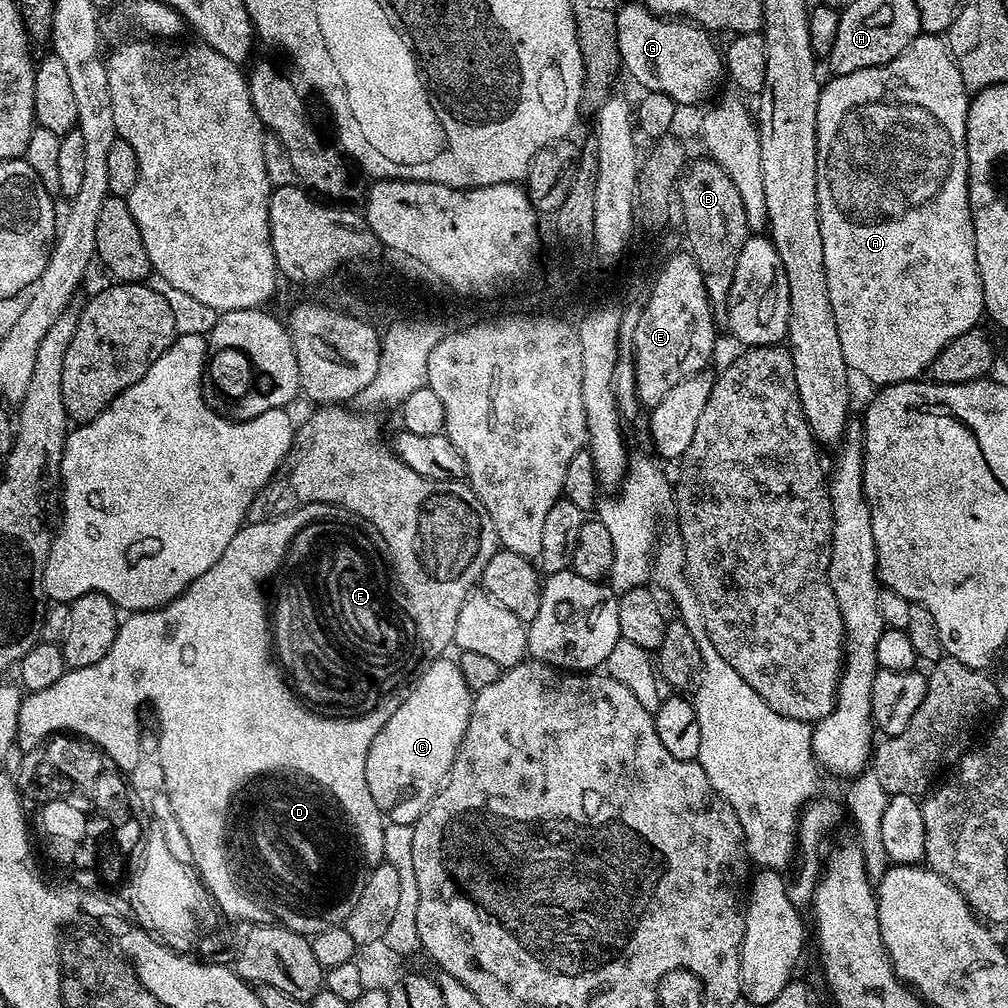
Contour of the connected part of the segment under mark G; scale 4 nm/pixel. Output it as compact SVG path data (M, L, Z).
M626 2L620 7L618 14L618 50L620 51L620 63L625 73L629 72L638 83L641 89L650 92L669 93L677 105L696 106L703 96L708 96L723 81L726 76L726 69L722 59L721 49L716 49L713 33L708 29L693 24L691 20L683 18L665 18L655 16L642 2Z

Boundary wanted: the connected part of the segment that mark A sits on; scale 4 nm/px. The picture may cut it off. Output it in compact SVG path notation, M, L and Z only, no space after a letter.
M921 34L921 35L918 35L918 36L916 36L916 37L915 37L915 38L914 38L914 42L910 42L910 46L906 46L906 50L902 50L902 54L898 54L898 58L894 58L894 59L893 59L893 60L891 60L891 61L890 61L890 62L886 62L886 63L885 63L885 64L883 64L883 65L882 65L882 66L878 66L878 67L877 67L877 68L863 68L863 69L862 69L862 70L854 70L854 74L842 74L842 75L841 75L841 76L832 76L832 77L831 77L831 79L829 79L829 81L830 81L830 82L829 82L829 84L828 84L828 81L827 81L827 83L825 83L825 84L824 84L824 85L823 85L823 87L821 87L821 90L820 90L820 97L819 97L819 98L818 98L818 112L817 112L817 118L816 118L816 181L817 181L817 182L818 182L818 218L819 218L819 219L820 219L820 233L821 233L821 234L822 234L822 258L823 258L823 259L824 259L824 269L825 269L825 270L826 270L826 290L827 290L827 291L828 291L828 293L829 293L829 294L830 294L830 310L831 310L831 311L832 311L832 313L833 313L833 314L834 314L834 322L835 322L835 323L836 323L836 325L837 325L837 326L838 326L838 342L842 342L842 354L843 354L843 355L844 355L844 357L845 357L845 358L846 358L846 362L847 362L847 363L848 363L848 367L849 367L849 369L851 369L851 371L852 371L852 372L853 372L853 373L855 373L855 375L856 375L856 372L857 372L857 374L858 374L858 375L860 375L860 376L865 376L865 378L866 378L866 379L868 379L868 380L869 380L869 382L870 382L870 383L872 383L872 384L876 384L876 385L875 385L875 386L883 386L883 385L886 385L886 384L901 384L901 383L902 383L902 382L906 382L906 381L907 381L907 380L914 380L914 379L917 379L917 378L920 378L920 377L923 377L923 376L924 376L924 375L925 375L925 373L927 373L927 372L928 372L928 371L929 371L929 369L931 369L931 367L932 367L932 363L933 363L933 362L934 362L934 358L938 358L938 354L942 354L942 350L943 350L943 349L944 349L944 348L945 348L945 347L946 347L946 346L950 346L950 342L954 342L954 338L958 338L958 337L959 337L959 336L961 336L961 335L962 335L962 334L966 334L966 330L970 330L970 329L971 329L971 328L975 328L975 327L977 327L977 325L979 325L979 324L980 324L980 323L981 323L981 321L980 321L980 316L981 316L981 320L982 320L982 317L983 317L983 316L984 316L984 315L985 315L985 311L984 311L984 295L983 295L983 294L982 294L982 278L981 278L981 277L980 277L980 275L979 275L979 274L978 274L978 262L977 262L977 261L976 261L976 251L975 251L975 250L974 250L974 226L973 226L973 225L972 225L972 215L971 215L971 214L970 214L970 198L969 198L969 197L968 197L968 159L967 159L967 158L966 158L966 114L967 114L967 113L968 113L968 102L969 102L969 99L970 99L970 93L969 93L969 91L968 91L968 87L966 87L966 86L965 86L965 85L964 85L964 83L963 83L963 82L962 82L962 74L961 74L961 73L960 73L960 71L959 71L959 70L958 70L958 66L957 66L957 65L956 65L956 59L954 59L954 58L953 58L953 57L952 57L952 49L951 49L951 48L949 48L949 47L948 47L948 45L947 45L947 43L946 43L946 41L945 41L945 39L944 39L944 37L943 37L943 35L940 35L940 34Z

